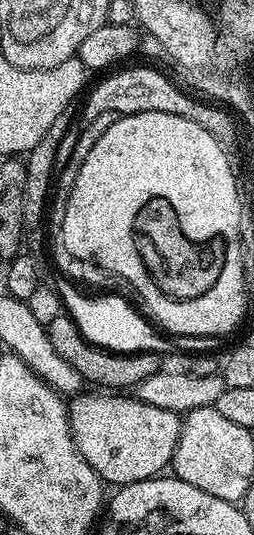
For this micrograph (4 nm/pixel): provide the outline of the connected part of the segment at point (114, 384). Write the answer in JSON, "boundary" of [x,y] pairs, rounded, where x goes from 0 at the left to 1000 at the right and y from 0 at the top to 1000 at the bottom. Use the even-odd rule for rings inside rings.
{"boundary":[[[244,583],[232,591],[217,591],[217,598],[201,598],[185,615],[201,650],[217,650],[217,658],[248,665],[248,673],[264,673],[264,680],[280,680],[295,695],[311,695],[323,710],[346,720],[350,714],[366,720],[354,723],[409,725],[429,733],[492,733],[504,731],[496,729],[504,721],[508,727],[535,725],[551,714],[579,710],[579,703],[622,697],[638,690],[642,677],[622,664],[594,660],[453,662],[441,654],[413,654],[402,647],[350,639],[268,585]]]}

